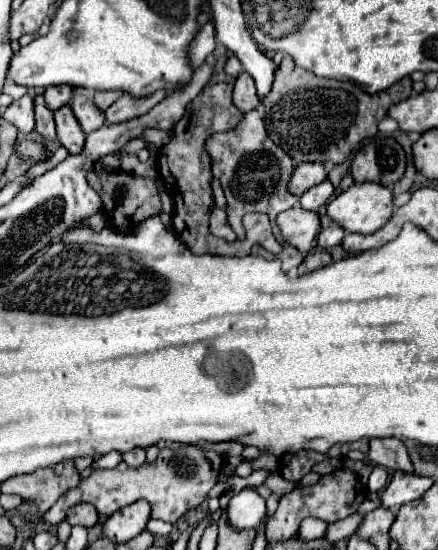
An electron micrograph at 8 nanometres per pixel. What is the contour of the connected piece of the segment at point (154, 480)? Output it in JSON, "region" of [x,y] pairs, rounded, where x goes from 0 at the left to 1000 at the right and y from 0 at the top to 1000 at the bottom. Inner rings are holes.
{"region":[[[461,807],[452,811],[393,811],[393,815],[370,815],[361,833],[352,840],[329,840],[315,851],[297,851],[288,840],[274,840],[269,847],[251,855],[215,855],[201,869],[183,876],[169,891],[155,891],[132,905],[132,913],[96,938],[105,953],[137,953],[151,942],[155,924],[183,913],[205,913],[219,920],[228,938],[251,938],[265,927],[306,916],[315,909],[333,909],[347,924],[347,938],[365,942],[374,949],[402,953],[416,938],[425,938],[434,927],[452,924],[475,895],[489,887],[489,855],[479,836],[470,833],[470,818]]]}

